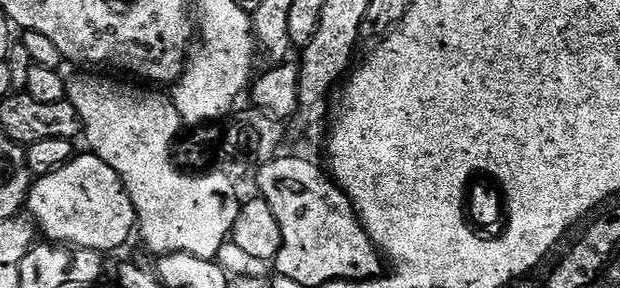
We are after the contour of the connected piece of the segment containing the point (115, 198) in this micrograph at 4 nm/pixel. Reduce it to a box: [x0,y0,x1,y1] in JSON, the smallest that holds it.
[26,151,138,255]

